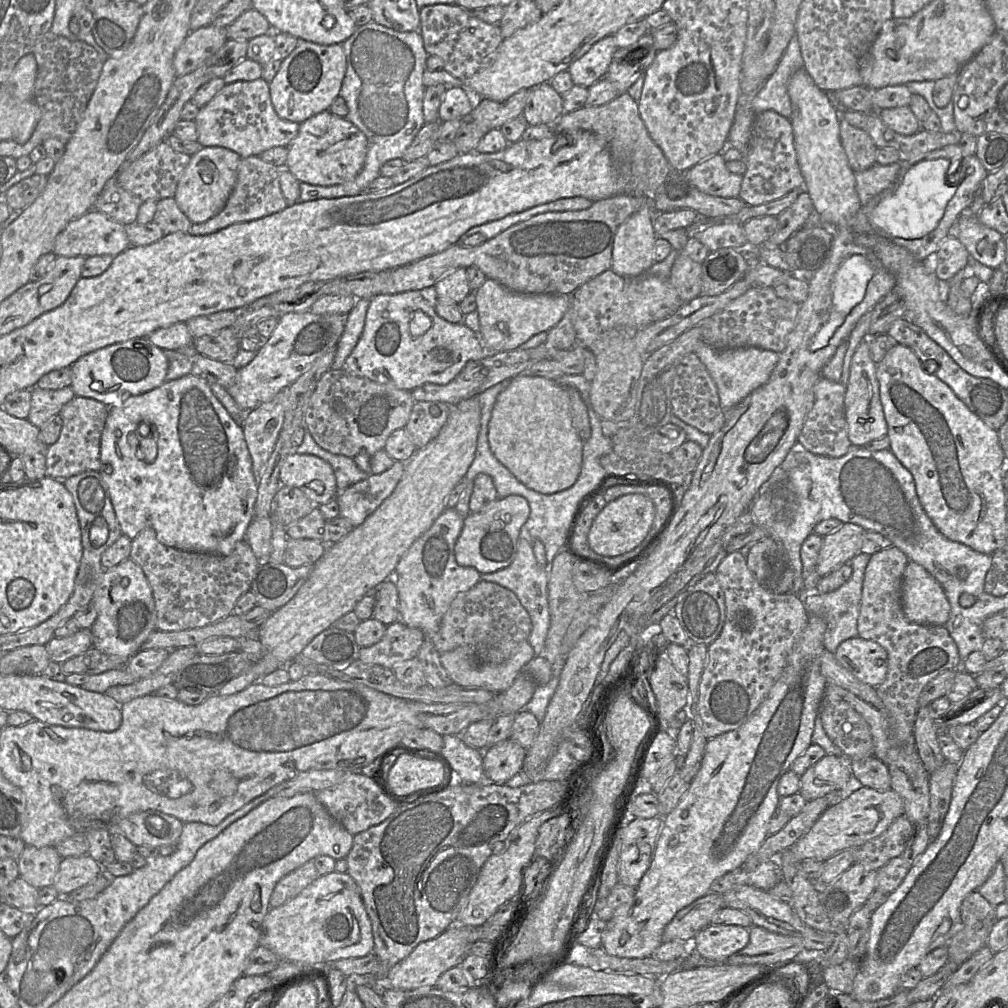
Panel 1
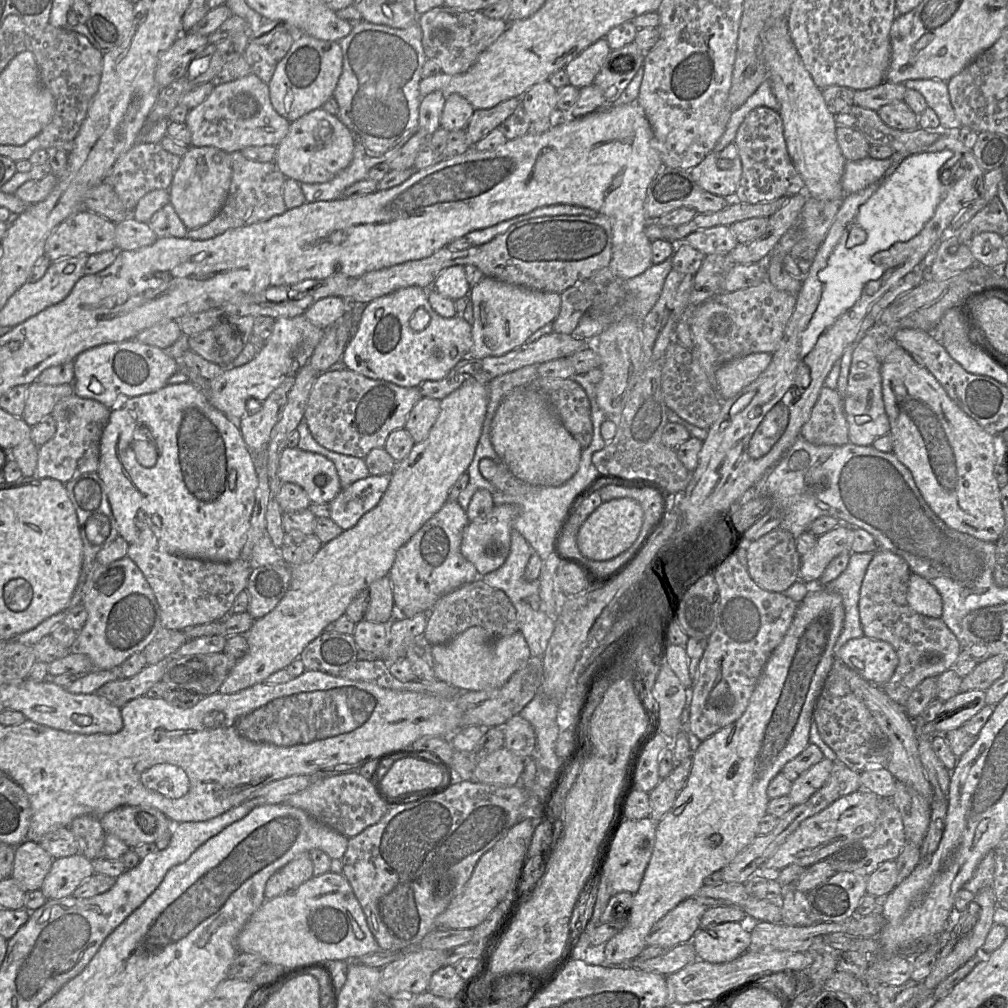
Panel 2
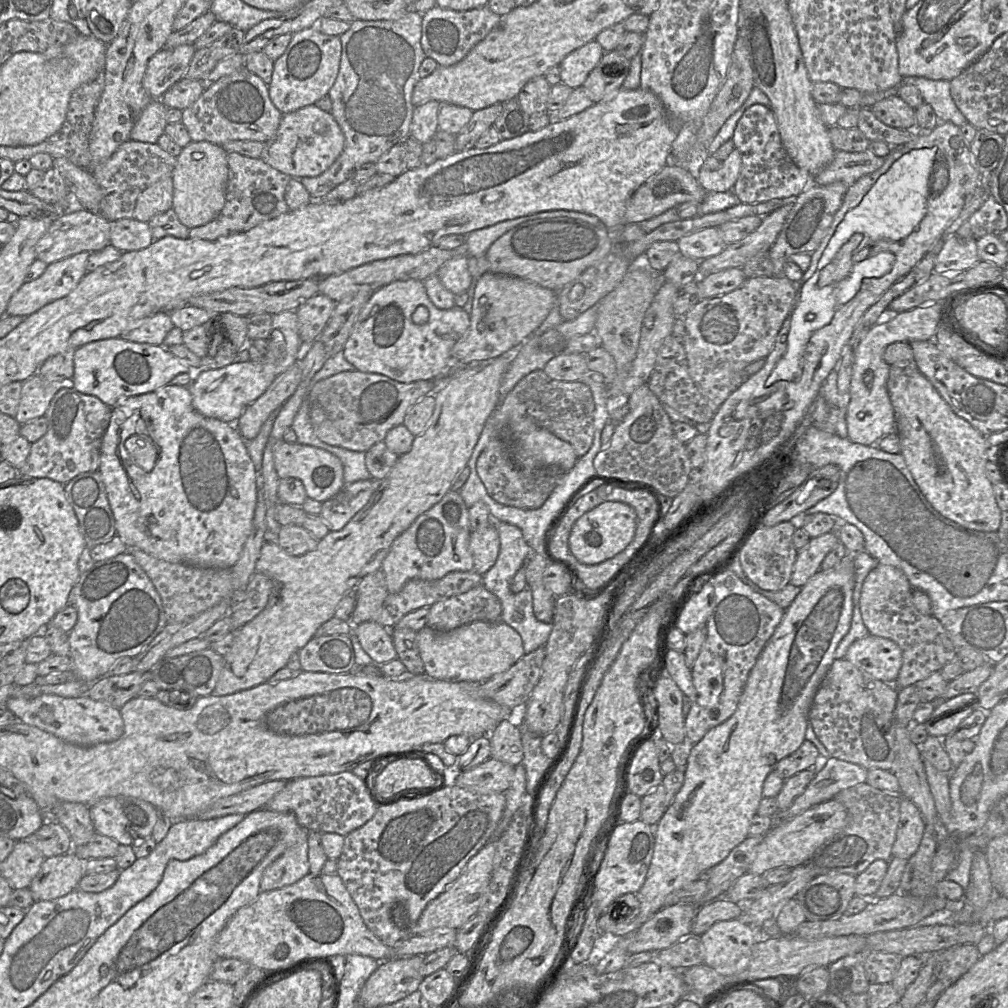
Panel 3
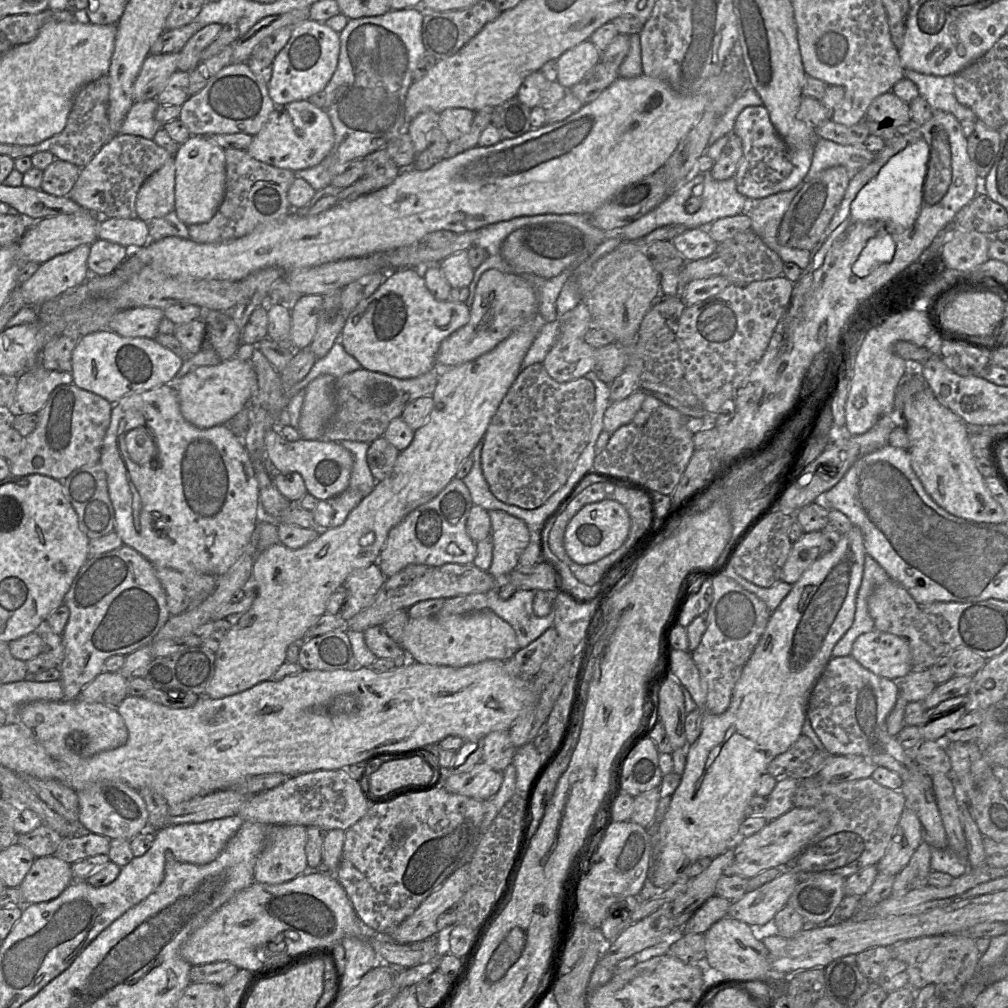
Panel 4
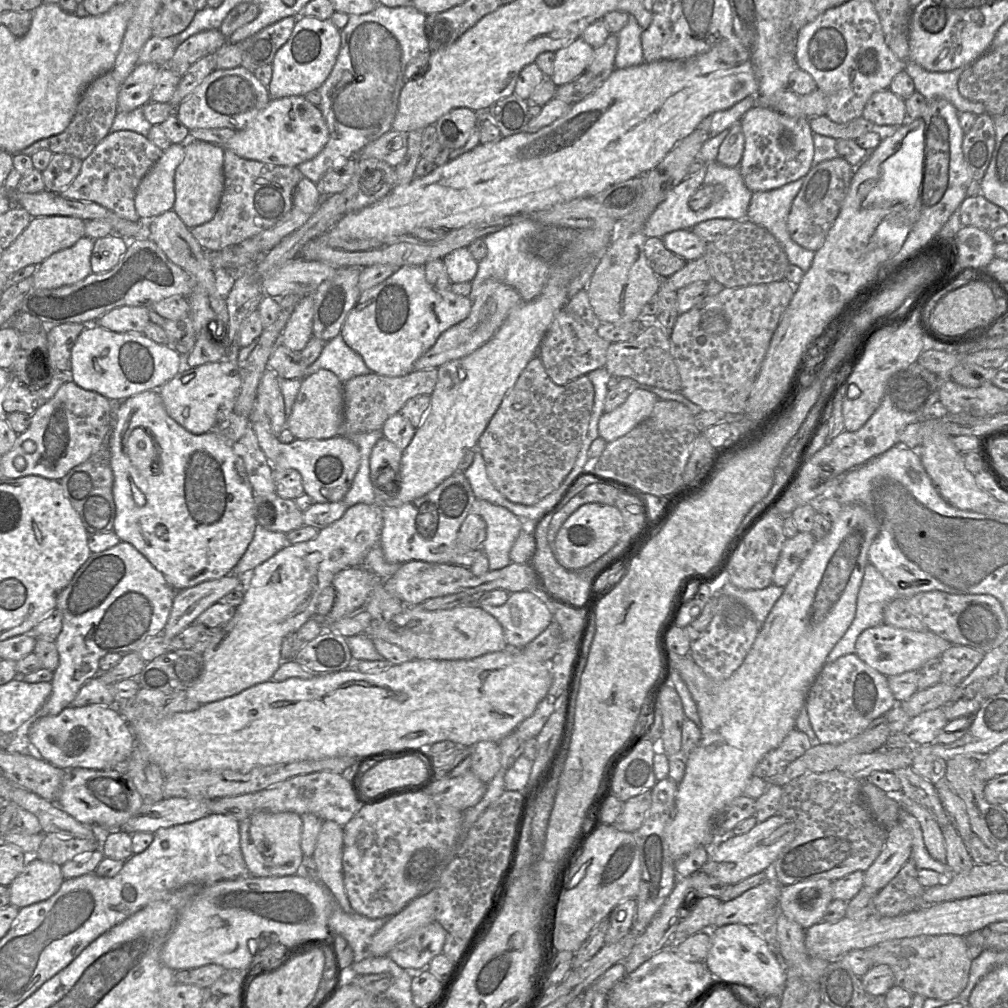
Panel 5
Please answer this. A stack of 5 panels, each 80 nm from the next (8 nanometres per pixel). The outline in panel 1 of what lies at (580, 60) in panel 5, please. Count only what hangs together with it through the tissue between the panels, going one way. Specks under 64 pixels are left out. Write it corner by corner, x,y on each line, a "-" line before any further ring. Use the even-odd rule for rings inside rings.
613,35
596,42
588,52
569,66
568,71
574,85
588,89
600,79
605,78
617,49

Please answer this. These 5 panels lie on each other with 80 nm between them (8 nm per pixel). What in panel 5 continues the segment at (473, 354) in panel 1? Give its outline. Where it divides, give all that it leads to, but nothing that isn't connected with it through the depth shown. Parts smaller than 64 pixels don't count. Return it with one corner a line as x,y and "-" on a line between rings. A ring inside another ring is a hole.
405,266
377,286
363,291
349,312
341,330
344,342
358,353
372,373
400,377
414,370
414,363
449,328
464,321
470,314
472,302
468,297
454,294
451,289
438,290
426,279
422,266

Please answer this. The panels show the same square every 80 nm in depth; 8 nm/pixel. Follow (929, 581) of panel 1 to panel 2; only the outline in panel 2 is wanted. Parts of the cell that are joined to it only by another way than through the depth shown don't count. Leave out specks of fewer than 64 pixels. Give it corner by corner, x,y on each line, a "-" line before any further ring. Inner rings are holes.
918,574
910,575
907,601
918,614
931,618
940,618
942,615
943,602
939,592

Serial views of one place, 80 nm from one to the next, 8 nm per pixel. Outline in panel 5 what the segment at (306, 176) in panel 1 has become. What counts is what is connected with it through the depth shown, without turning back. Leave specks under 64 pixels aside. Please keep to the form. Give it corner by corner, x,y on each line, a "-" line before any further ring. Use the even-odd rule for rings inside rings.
288,96
272,99
254,120
222,146
236,155
278,166
297,167
317,156
329,139
326,122
320,109
310,103
305,96

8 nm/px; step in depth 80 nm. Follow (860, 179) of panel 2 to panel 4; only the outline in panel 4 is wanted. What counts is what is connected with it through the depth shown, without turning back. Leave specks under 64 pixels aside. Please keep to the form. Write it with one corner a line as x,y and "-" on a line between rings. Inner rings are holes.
818,137
806,179
811,179
819,172
834,166
843,166
850,173
854,173
873,162
875,157
875,153
863,146
840,145

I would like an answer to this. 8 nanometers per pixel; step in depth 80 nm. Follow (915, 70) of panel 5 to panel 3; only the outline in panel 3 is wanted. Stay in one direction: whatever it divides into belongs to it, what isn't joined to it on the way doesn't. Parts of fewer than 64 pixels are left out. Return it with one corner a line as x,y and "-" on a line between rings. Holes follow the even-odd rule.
902,77
902,83
918,88
924,102
931,105
939,122
951,122
961,127
968,121
956,106
950,91
950,81
924,77

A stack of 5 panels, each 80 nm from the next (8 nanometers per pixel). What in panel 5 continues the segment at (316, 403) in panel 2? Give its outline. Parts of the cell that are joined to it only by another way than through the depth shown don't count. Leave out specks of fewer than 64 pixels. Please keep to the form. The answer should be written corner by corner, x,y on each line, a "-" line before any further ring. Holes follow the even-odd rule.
438,369
412,371
406,376
388,377
376,373
356,376
343,384
343,436
382,430
385,421
400,413
403,405
418,395
431,395
437,383

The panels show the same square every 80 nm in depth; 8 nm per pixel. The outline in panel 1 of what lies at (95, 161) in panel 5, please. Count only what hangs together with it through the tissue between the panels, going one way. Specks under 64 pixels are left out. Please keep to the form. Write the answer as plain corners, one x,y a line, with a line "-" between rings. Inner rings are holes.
163,141
137,160
129,164
124,163
115,179
126,192
142,201
174,198
178,182
190,159
191,156
176,152
167,142

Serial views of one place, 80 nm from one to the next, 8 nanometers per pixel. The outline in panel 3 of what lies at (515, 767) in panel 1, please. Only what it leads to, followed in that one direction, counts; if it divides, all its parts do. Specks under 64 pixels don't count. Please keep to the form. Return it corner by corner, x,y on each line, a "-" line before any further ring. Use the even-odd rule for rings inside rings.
489,758
477,767
458,772
455,785
480,794
503,793
512,783
515,766

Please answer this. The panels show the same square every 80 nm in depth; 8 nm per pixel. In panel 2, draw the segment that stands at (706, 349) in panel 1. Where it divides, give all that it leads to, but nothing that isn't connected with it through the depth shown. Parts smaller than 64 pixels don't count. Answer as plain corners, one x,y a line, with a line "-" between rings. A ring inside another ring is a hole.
753,353
721,365
715,373
721,400
737,395
756,380
772,361
771,353

